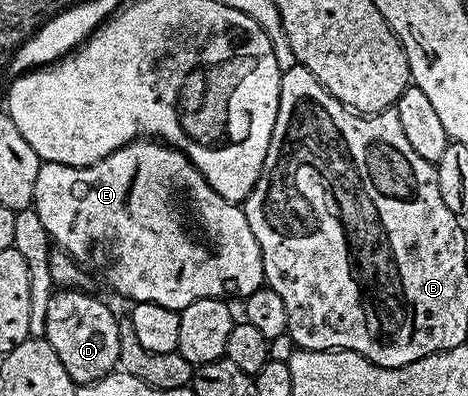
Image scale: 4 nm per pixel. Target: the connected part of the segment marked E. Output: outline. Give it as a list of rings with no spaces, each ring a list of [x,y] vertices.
[[[137,139],[131,141],[129,145],[123,145],[118,151],[114,151],[110,155],[106,155],[106,159],[102,159],[98,163],[93,165],[63,165],[62,163],[54,163],[53,161],[46,161],[41,164],[38,171],[38,179],[34,179],[34,195],[32,196],[31,208],[38,211],[38,219],[42,219],[42,227],[46,227],[49,237],[63,252],[70,254],[73,259],[80,265],[84,266],[85,270],[91,271],[93,274],[101,273],[104,276],[104,281],[112,289],[117,289],[124,297],[129,297],[129,302],[139,303],[142,301],[149,301],[154,303],[158,307],[170,307],[174,310],[182,310],[186,307],[190,307],[190,303],[194,303],[198,299],[206,299],[207,297],[219,297],[221,299],[243,299],[249,297],[254,291],[258,291],[265,284],[264,280],[264,264],[262,263],[262,255],[260,254],[260,248],[258,243],[254,239],[254,231],[250,231],[250,223],[246,223],[246,215],[243,208],[239,204],[227,201],[222,195],[218,195],[214,191],[214,187],[210,187],[210,183],[206,183],[206,179],[195,169],[192,165],[192,160],[184,153],[181,153],[178,149],[173,149],[170,145],[165,145],[163,141],[159,139]]]

